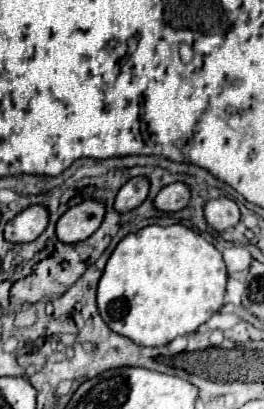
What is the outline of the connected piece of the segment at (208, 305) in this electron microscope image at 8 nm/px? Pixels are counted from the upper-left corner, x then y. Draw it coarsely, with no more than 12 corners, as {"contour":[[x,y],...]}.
{"contour":[[198,232],[124,236],[98,312],[140,346],[224,304],[226,264]]}

